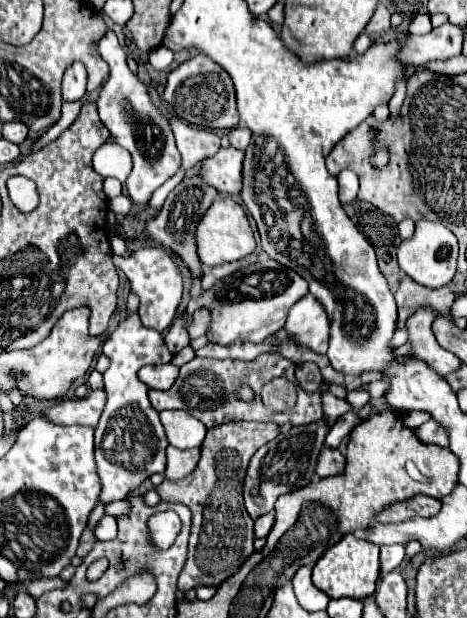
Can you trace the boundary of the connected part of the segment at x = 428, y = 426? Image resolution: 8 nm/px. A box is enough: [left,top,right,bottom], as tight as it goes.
[417,420,447,448]

